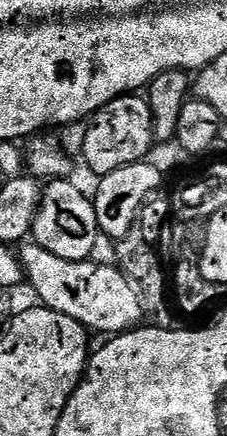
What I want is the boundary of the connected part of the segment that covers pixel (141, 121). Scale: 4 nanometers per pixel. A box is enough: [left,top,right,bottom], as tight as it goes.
[81,93,156,177]

